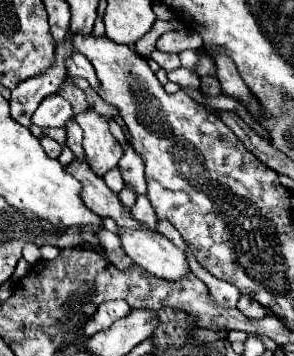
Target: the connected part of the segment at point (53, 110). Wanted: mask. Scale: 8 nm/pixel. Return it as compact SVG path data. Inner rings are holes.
M52 94L44 98L38 110L32 114L32 124L40 128L60 128L60 126L66 126L66 122L72 118L74 118L74 112L70 102L64 100L60 94Z

